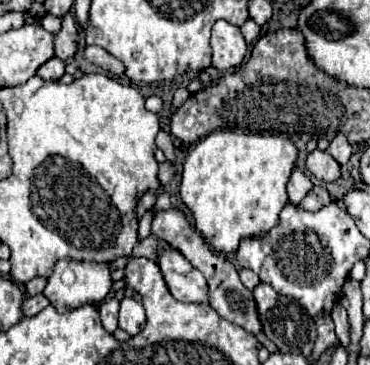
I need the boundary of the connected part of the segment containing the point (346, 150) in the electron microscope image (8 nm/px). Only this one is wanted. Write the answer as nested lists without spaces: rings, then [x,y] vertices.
[[[336,135],[332,141],[330,141],[330,147],[328,147],[328,153],[340,163],[340,165],[346,165],[350,155],[352,155],[352,147],[348,143],[348,139],[344,135]]]

